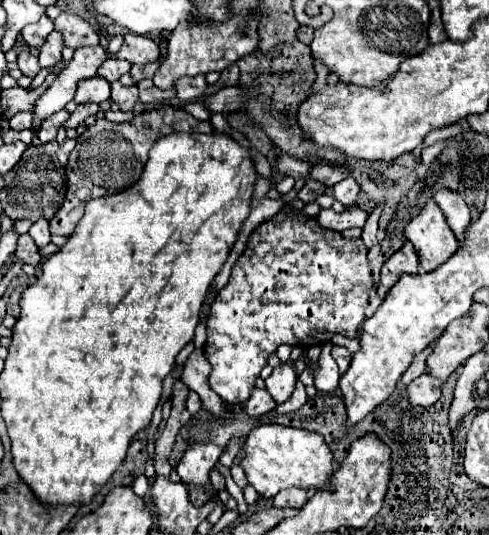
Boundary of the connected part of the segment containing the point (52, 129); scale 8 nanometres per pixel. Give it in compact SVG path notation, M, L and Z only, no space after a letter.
M57 111L57 113L53 113L53 117L47 117L47 119L41 123L41 129L39 129L39 133L33 137L33 143L31 143L31 145L45 145L45 143L49 143L49 141L55 141L59 127L61 127L67 119L69 119L69 113L67 113L67 111Z

